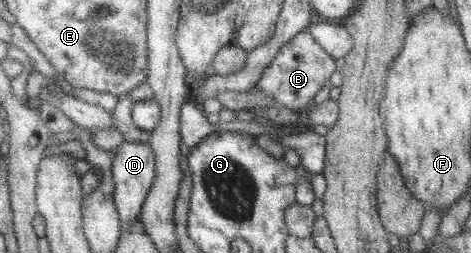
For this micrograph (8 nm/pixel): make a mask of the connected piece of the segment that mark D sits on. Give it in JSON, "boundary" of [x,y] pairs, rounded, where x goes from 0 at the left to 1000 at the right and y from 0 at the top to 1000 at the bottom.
{"boundary":[[[268,557],[246,589],[240,628],[240,696],[246,715],[244,802],[259,874],[259,905],[295,881],[310,787],[331,719],[333,660],[331,597],[318,557],[308,565]]]}

